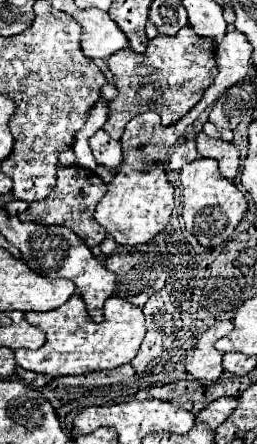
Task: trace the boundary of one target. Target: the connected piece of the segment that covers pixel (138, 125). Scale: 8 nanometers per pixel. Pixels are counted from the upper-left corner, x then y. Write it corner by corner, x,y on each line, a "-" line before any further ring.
155,112
135,116
121,136
123,162
107,184
107,194
97,204
95,220
113,236
117,244
137,246
157,236
169,222
173,210
173,186
165,176
169,148
177,142
173,126
163,126

